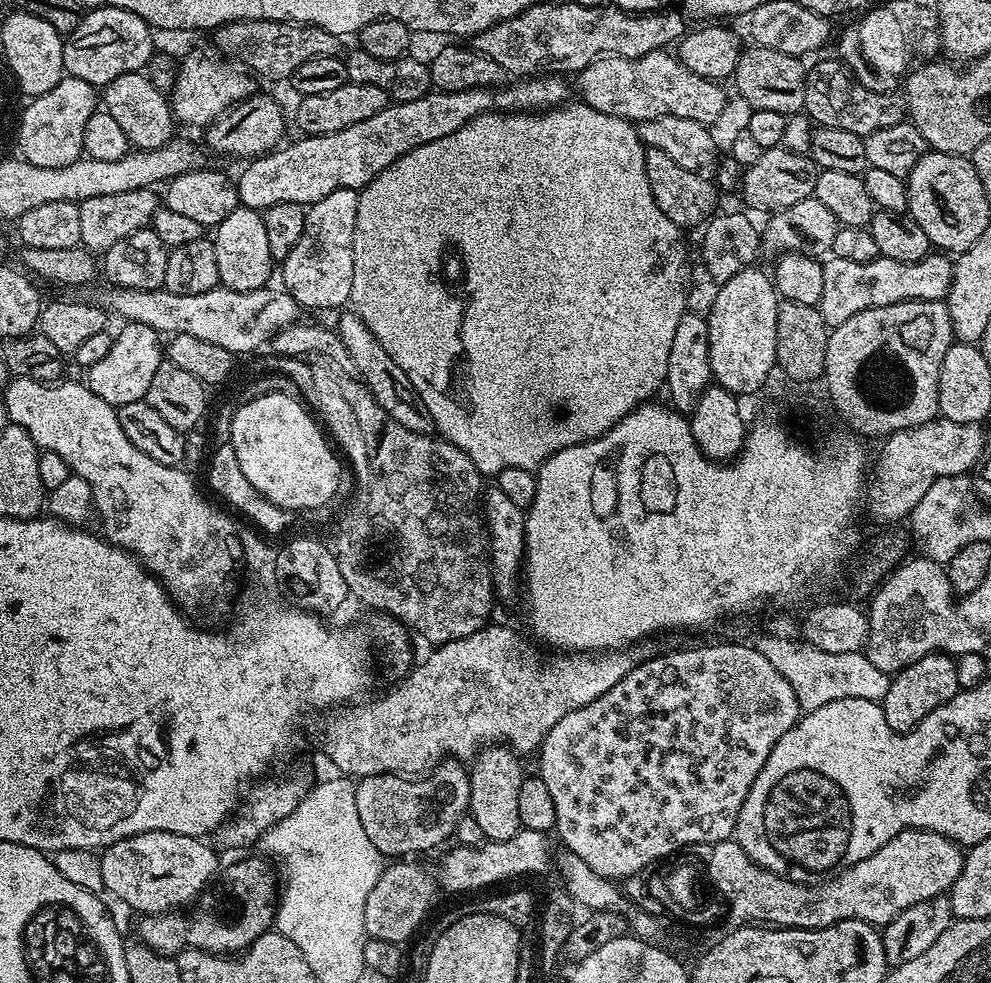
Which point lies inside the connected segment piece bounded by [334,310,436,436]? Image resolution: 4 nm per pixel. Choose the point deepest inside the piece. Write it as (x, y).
(382, 376)

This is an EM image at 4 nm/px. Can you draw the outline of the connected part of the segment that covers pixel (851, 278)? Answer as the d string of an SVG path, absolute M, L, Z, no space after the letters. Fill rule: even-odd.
M930 254L918 262L894 262L885 256L870 262L850 262L847 258L829 255L822 263L822 298L818 305L820 313L829 329L834 329L842 326L846 318L862 314L862 310L890 306L894 302L947 301L952 285L952 265L953 261L944 254Z

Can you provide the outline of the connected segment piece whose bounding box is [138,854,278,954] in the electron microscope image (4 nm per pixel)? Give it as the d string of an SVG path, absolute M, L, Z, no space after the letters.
M255 855L248 856L245 860L234 861L225 872L223 869L218 876L220 892L218 889L212 888L213 886L205 887L195 901L196 908L189 907L187 910L141 915L139 917L139 940L146 946L150 946L155 952L165 954L175 954L187 947L201 948L203 951L217 954L236 954L248 948L263 932L269 931L273 927L278 903L277 873L274 871L273 865L263 855Z

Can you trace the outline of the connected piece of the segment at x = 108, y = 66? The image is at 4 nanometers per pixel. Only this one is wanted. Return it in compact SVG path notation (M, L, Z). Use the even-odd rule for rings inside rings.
M93 7L92 12L85 11L80 17L75 30L67 33L64 40L64 70L74 78L82 78L82 82L90 82L94 86L109 84L118 78L118 74L130 74L147 69L148 60L152 57L154 45L152 45L153 29L138 14L121 8Z

